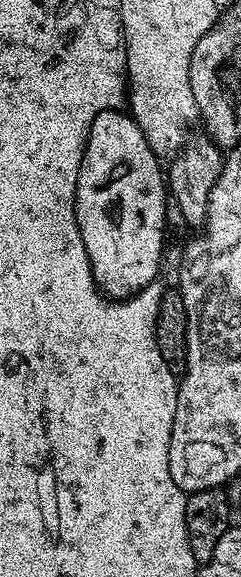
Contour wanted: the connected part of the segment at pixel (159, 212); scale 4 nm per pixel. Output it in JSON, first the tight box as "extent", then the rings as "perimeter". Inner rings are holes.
{"extent":[76,109,170,297],"perimeter":[[[103,109],[94,119],[88,139],[84,142],[84,157],[80,160],[76,184],[76,222],[86,247],[86,255],[90,259],[94,283],[105,297],[132,297],[157,280],[156,272],[164,257],[164,216],[168,209],[170,213],[161,158],[150,151],[146,135],[142,135],[138,123],[131,115],[120,109]]]}

